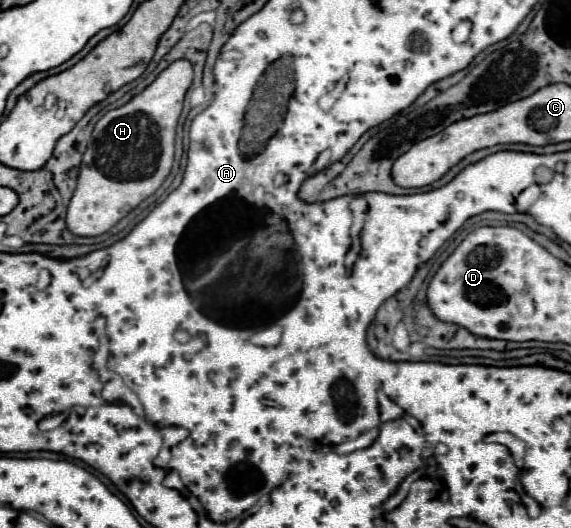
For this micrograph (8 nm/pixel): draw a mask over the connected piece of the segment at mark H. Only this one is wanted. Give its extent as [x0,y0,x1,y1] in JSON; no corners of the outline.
[65,60,193,236]

